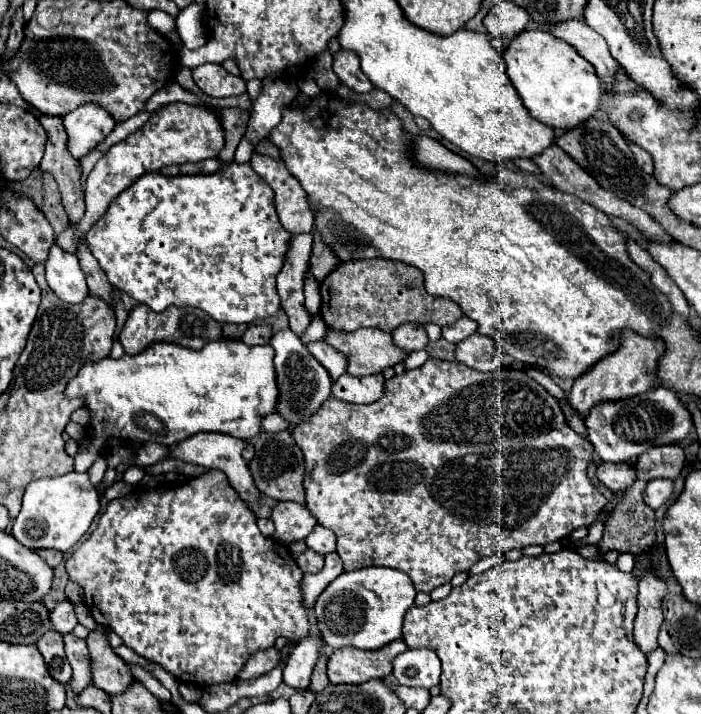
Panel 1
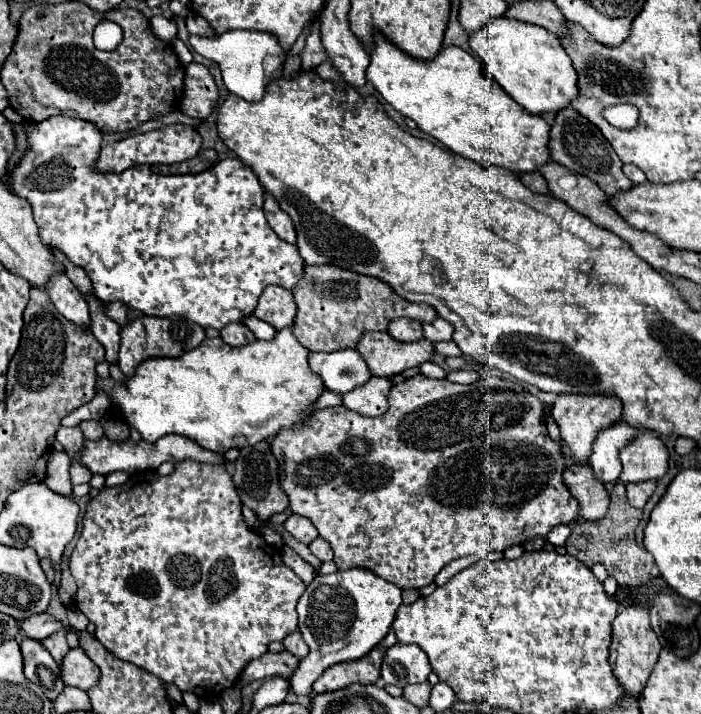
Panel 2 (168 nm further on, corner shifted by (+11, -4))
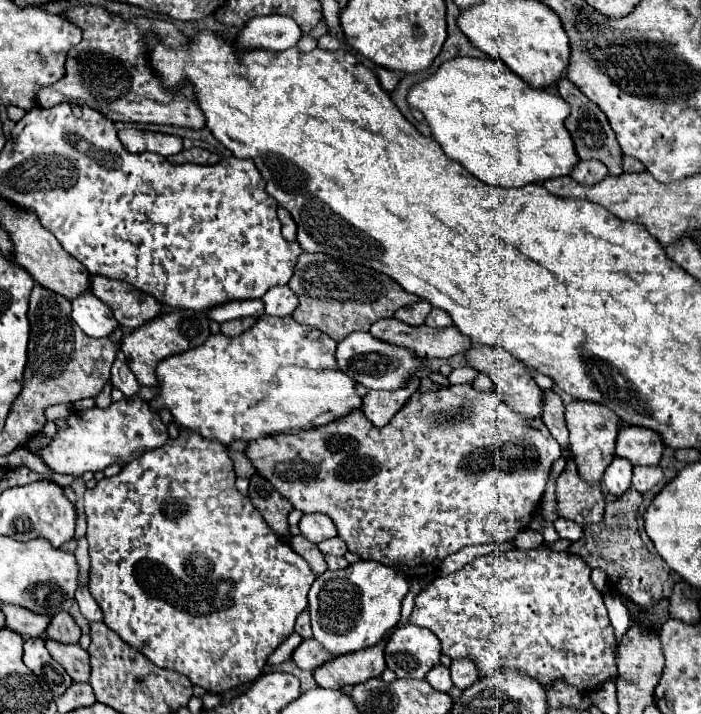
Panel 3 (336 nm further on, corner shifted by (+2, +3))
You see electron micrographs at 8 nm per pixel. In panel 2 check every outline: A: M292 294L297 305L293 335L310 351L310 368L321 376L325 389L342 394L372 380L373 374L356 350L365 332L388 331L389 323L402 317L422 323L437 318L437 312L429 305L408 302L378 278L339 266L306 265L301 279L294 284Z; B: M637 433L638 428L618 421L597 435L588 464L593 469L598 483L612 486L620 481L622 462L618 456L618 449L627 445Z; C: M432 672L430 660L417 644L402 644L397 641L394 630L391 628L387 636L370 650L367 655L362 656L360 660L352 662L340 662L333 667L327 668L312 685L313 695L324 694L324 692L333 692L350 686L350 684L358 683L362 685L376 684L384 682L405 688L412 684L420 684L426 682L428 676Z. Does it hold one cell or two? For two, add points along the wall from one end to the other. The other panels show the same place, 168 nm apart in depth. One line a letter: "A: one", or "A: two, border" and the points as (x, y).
A: two, border (355, 348), (344, 347), (328, 352), (310, 352)
B: one
C: two, border (397, 642), (385, 652), (381, 660), (379, 669), (381, 681)

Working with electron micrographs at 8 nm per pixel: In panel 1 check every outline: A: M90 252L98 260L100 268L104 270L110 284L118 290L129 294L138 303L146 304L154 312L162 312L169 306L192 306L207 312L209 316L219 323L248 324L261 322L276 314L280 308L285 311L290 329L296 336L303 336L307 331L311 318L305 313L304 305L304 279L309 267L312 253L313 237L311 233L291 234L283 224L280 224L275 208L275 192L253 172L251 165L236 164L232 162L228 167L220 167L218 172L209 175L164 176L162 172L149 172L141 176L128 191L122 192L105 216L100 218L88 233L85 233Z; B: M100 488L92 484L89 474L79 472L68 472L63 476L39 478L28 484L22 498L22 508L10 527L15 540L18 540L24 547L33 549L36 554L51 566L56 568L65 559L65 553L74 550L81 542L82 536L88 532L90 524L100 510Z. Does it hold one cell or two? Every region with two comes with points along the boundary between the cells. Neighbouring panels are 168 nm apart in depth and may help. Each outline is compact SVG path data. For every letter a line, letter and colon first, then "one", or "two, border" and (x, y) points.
A: two, border (291, 234), (286, 245), (282, 265), (276, 275), (275, 288), (280, 307)
B: two, border (34, 550), (36, 548), (54, 548), (64, 553)

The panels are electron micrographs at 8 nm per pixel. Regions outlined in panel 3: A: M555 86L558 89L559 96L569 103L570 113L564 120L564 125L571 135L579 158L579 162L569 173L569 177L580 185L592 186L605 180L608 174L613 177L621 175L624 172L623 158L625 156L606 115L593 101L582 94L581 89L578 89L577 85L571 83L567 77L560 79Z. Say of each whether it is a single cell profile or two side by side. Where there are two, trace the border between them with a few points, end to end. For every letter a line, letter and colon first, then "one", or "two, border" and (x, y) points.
A: two, border (579, 160), (599, 160), (605, 166), (608, 173)

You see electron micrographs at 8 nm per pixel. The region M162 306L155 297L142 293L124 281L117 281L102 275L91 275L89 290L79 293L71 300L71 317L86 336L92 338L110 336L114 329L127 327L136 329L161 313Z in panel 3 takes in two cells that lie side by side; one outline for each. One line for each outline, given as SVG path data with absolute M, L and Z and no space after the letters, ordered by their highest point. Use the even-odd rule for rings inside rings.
M91 275L89 290L109 307L120 327L132 330L158 316L163 306L132 285L102 275Z
M90 290L71 300L71 317L92 338L110 336L120 327L109 307Z

